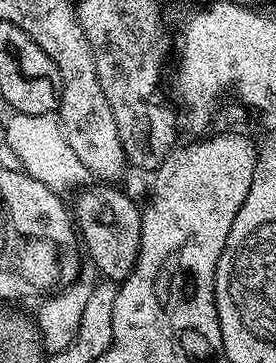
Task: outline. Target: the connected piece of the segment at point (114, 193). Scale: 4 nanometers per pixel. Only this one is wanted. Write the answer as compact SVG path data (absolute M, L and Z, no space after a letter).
M96 185L100 187L90 187L87 186L85 189L87 191L82 191L78 195L78 204L75 206L73 205L72 209L73 212L76 214L76 227L77 230L80 232L80 239L81 242L84 244L84 251L86 254L86 251L88 254L90 254L90 259L92 262L94 262L94 267L96 270L99 271L101 278L103 280L111 280L111 281L121 281L123 279L126 279L128 276L131 275L131 273L134 272L134 266L136 265L136 261L138 260L138 254L140 253L140 229L142 228L142 212L143 208L141 206L138 207L136 204L133 203L132 200L129 199L128 196L125 195L122 191L117 191L117 186L114 185Z

